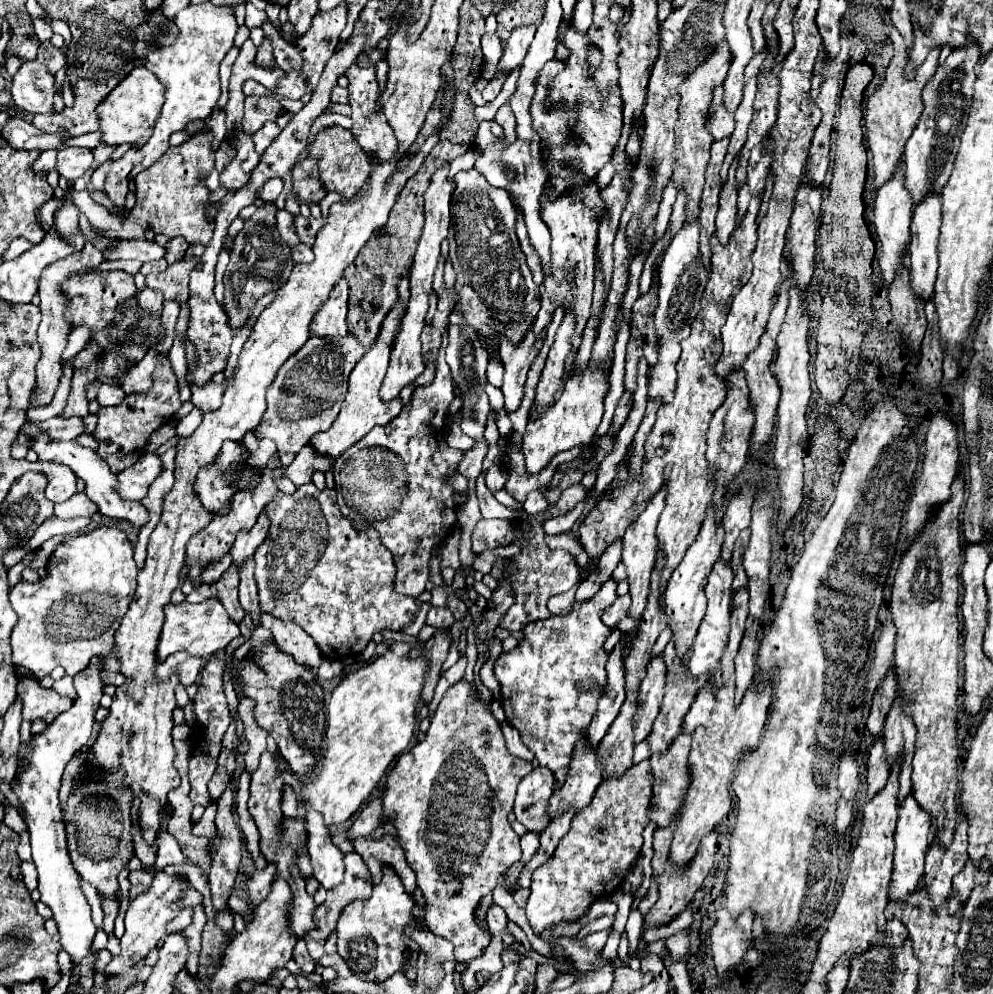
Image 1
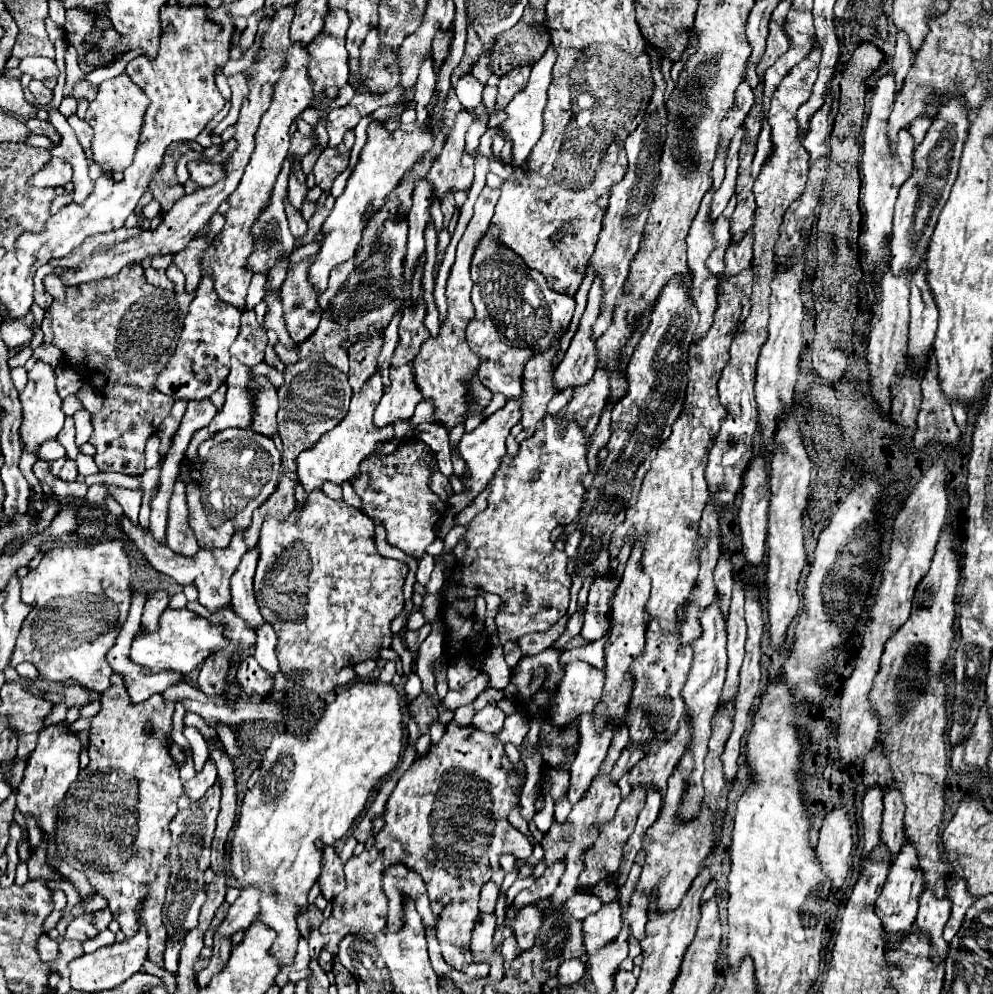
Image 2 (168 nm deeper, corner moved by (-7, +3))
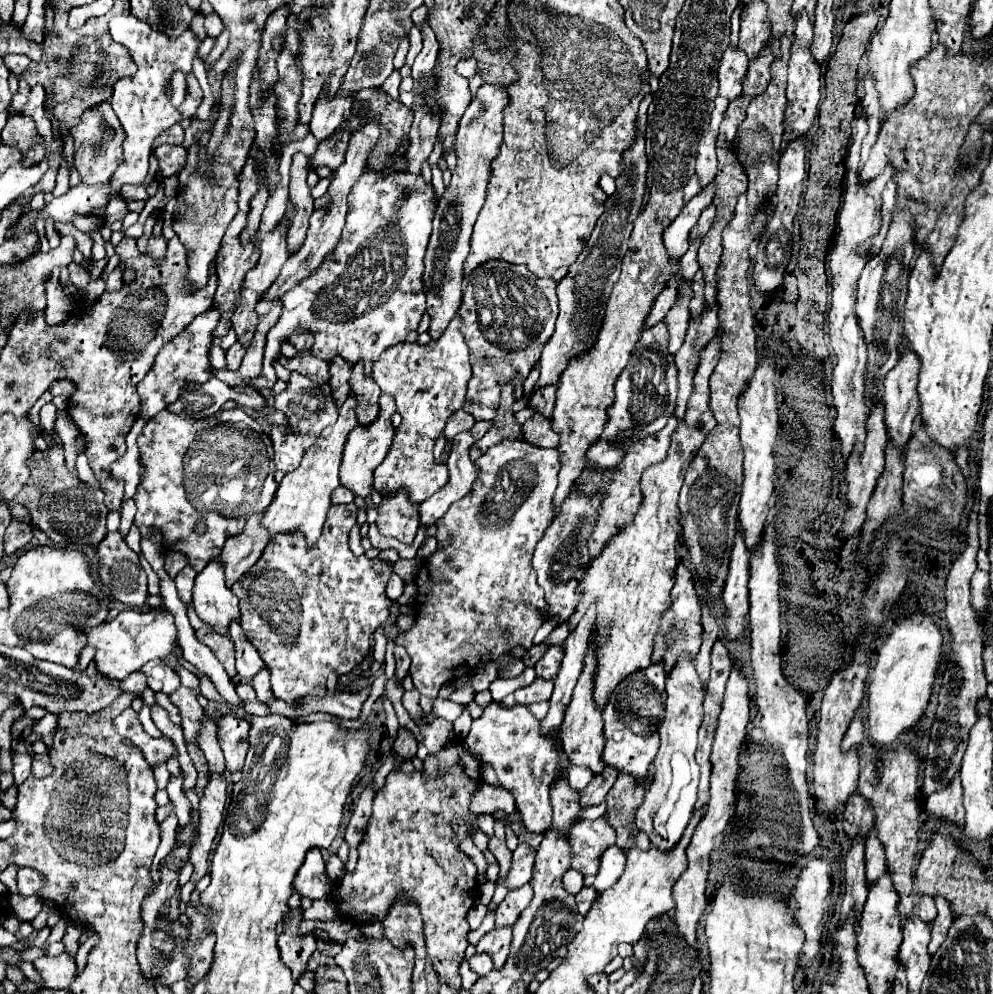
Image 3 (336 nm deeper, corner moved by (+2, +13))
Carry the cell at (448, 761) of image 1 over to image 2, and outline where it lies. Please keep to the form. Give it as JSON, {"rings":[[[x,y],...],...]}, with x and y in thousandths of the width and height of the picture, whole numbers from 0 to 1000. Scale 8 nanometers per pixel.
{"rings":[[[452,726],[448,730],[448,738],[442,744],[440,751],[434,751],[428,761],[422,761],[414,773],[402,783],[398,795],[394,797],[388,813],[388,833],[378,841],[376,853],[367,855],[362,861],[353,861],[347,869],[347,883],[349,893],[335,905],[335,918],[333,922],[323,930],[323,940],[331,944],[331,950],[327,952],[331,958],[339,958],[339,950],[349,940],[378,940],[388,934],[390,926],[390,903],[384,895],[384,877],[398,869],[406,867],[408,871],[422,877],[428,885],[430,899],[434,905],[434,915],[440,924],[440,942],[446,956],[446,964],[450,970],[454,970],[458,976],[468,978],[472,984],[484,984],[492,980],[490,968],[478,968],[476,970],[476,958],[474,958],[474,938],[480,926],[480,909],[482,909],[482,897],[484,891],[494,883],[496,877],[503,875],[503,863],[507,859],[517,859],[523,865],[529,865],[537,859],[535,847],[519,835],[511,821],[513,817],[523,809],[523,801],[527,795],[525,791],[515,791],[511,783],[519,771],[511,763],[507,748],[498,738],[488,738],[480,734],[478,730],[464,730],[458,726]]]}

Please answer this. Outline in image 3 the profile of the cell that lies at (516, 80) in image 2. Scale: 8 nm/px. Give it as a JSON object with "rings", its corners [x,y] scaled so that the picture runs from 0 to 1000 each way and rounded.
{"rings":[[[483,87],[479,97],[475,99],[471,111],[463,119],[459,133],[459,159],[461,167],[455,173],[453,187],[449,187],[439,215],[437,215],[437,231],[433,237],[433,245],[427,258],[427,296],[431,300],[429,314],[433,318],[431,336],[435,342],[441,342],[453,322],[459,318],[465,304],[465,266],[473,252],[473,235],[479,223],[479,217],[489,199],[489,187],[495,175],[495,161],[504,153],[506,143],[506,109],[510,107],[510,89],[508,87]]]}

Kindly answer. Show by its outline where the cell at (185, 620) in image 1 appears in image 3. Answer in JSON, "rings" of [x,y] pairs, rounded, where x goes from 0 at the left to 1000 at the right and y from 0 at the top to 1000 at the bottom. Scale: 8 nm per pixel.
{"rings":[[[125,614],[115,624],[107,624],[95,632],[85,632],[83,636],[87,640],[87,650],[97,654],[95,668],[99,678],[111,684],[125,684],[129,678],[141,674],[149,664],[165,664],[179,652],[177,630],[171,616]]]}

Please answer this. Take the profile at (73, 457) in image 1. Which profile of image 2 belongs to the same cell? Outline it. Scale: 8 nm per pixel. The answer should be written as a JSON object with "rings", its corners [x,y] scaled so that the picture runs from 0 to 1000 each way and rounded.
{"rings":[[[122,521],[122,523],[124,523],[124,533],[126,533],[126,537],[128,537],[128,539],[134,543],[134,547],[144,555],[144,559],[150,563],[150,567],[152,567],[156,573],[172,579],[172,581],[178,584],[180,588],[194,588],[194,590],[198,590],[198,594],[200,594],[200,606],[202,606],[206,612],[210,612],[212,616],[231,608],[231,604],[233,604],[231,581],[233,581],[233,577],[237,575],[237,569],[241,569],[241,561],[249,555],[249,547],[247,547],[247,541],[245,541],[247,535],[245,535],[245,533],[241,533],[241,535],[235,537],[235,541],[233,541],[233,545],[231,545],[229,551],[217,551],[217,553],[204,553],[204,551],[202,551],[196,559],[185,560],[176,557],[166,545],[158,545],[158,543],[154,541],[152,533],[144,531],[142,527],[134,527],[134,525],[130,525],[128,521]]]}

